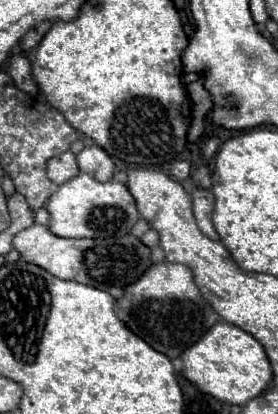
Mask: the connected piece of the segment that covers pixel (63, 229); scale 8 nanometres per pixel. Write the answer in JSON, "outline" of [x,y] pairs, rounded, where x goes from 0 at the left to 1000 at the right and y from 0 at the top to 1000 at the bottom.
{"outline":[[[288,415],[245,440],[216,444],[165,488],[180,512],[180,560],[223,575],[396,575],[453,570],[496,531],[489,493],[460,454],[432,440],[353,440],[324,420]]]}

